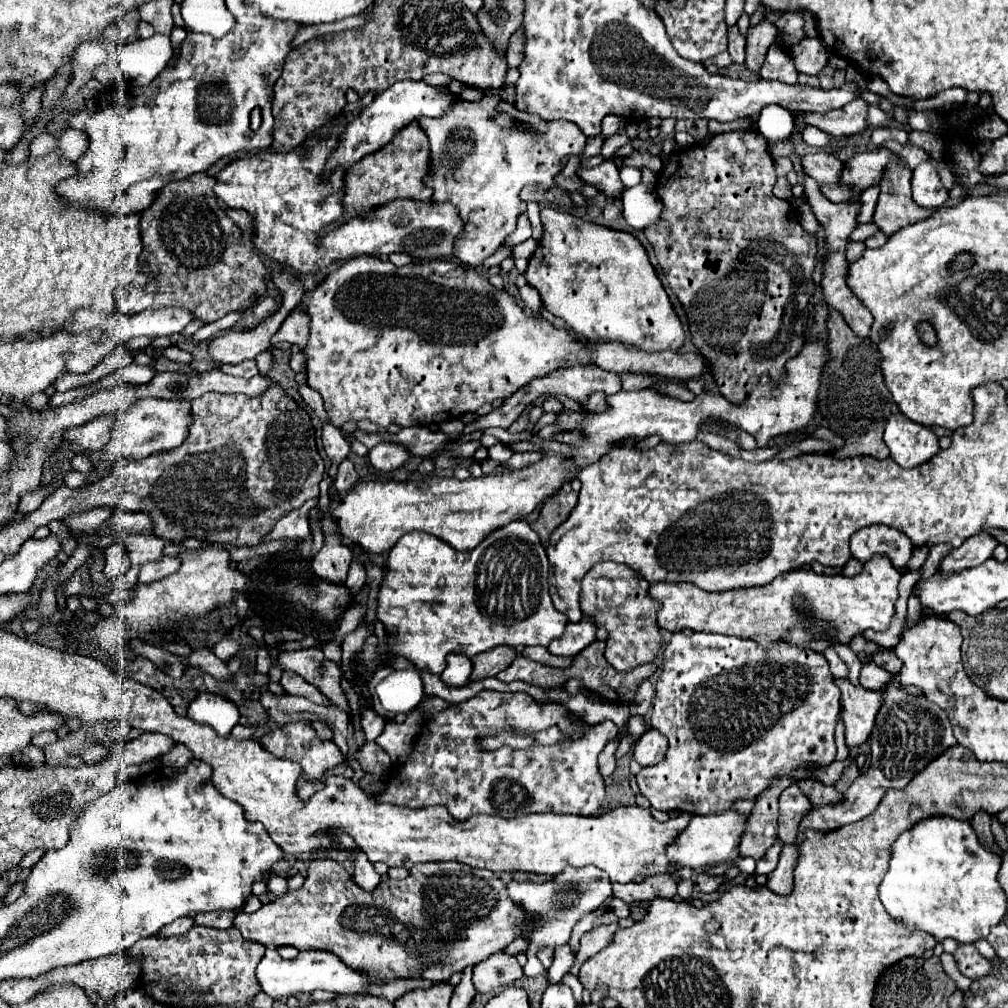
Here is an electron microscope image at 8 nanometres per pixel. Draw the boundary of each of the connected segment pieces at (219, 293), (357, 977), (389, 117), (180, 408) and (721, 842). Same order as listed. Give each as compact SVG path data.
M200 175L166 183L156 193L154 203L142 213L140 229L144 251L138 259L140 275L132 285L124 289L124 293L116 293L118 313L130 315L158 305L190 305L190 309L194 309L196 313L196 319L204 319L210 323L222 319L230 311L242 311L250 305L250 301L264 297L266 265L254 251L250 215L242 209L230 209L212 195L200 195L196 191L198 181Z
M268 949L256 969L256 977L258 977L258 983L262 985L262 991L274 999L286 999L298 993L312 993L314 989L322 989L322 991L330 991L338 995L352 995L352 997L362 995L364 997L364 995L370 995L368 989L374 983L370 973L366 973L364 969L352 969L346 963L342 963L334 953L314 951L314 949L300 951L298 957L290 961L282 959L276 953L276 949Z
M398 81L398 85L392 85L386 89L386 93L376 95L376 99L362 109L362 113L348 125L346 137L342 137L342 149L334 151L334 157L330 157L330 169L336 169L336 165L352 167L362 157L382 149L400 129L404 129L410 121L418 117L442 117L444 113L452 111L460 103L460 95L452 93L450 87L434 87L426 81Z
M142 399L128 411L120 413L116 423L114 423L114 437L110 439L110 445L106 445L104 451L104 461L98 469L94 471L104 471L108 469L106 461L118 461L118 459L138 459L138 457L148 457L150 453L156 451L166 451L182 445L186 439L188 427L190 425L190 403L188 401L162 401L162 399Z
M732 809L726 813L718 815L694 815L688 823L688 827L678 833L678 837L666 845L666 855L670 859L668 875L678 877L682 869L706 869L718 863L734 861L738 857L738 845L740 845L740 835L744 831L746 815L738 815Z

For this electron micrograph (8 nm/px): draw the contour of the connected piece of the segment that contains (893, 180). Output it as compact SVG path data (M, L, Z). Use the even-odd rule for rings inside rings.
M900 157L898 161L892 161L882 175L874 223L880 225L880 229L888 235L896 233L906 225L922 221L938 211L938 209L924 209L912 201L910 177L912 171Z

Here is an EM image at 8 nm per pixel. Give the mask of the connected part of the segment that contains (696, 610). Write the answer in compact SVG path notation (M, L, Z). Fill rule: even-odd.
M874 555L868 563L864 563L862 573L854 577L846 575L820 575L812 569L792 569L778 575L772 583L750 589L730 589L720 593L708 593L690 583L650 583L650 597L662 603L658 611L658 625L666 631L682 631L694 629L702 633L722 633L736 637L750 637L760 645L770 645L772 641L784 639L794 645L804 645L804 649L814 649L822 653L832 643L848 643L852 635L858 635L866 629L886 631L896 613L898 599L898 583L902 577L902 569L892 565L890 557Z

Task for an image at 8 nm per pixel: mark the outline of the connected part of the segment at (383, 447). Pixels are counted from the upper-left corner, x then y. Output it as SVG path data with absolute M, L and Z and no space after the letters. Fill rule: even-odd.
M384 441L370 449L368 459L378 471L396 471L406 463L410 457L410 451L404 445L398 445L394 441Z

